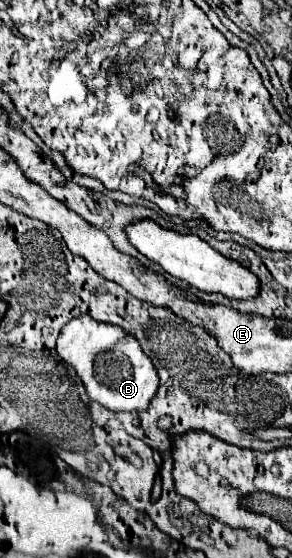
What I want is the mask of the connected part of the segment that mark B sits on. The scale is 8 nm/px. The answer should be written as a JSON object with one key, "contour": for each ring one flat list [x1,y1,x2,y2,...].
{"contour":[[91,316,73,318,61,328,55,350,63,362,75,368,89,398,109,410,141,412,157,392,159,378,153,362,145,356,135,336,123,332,119,326,97,322]]}

